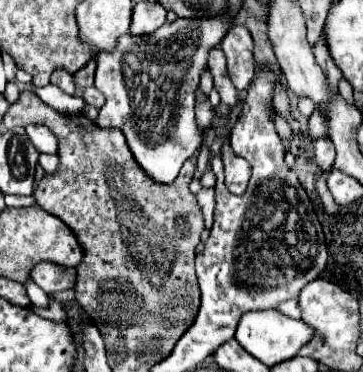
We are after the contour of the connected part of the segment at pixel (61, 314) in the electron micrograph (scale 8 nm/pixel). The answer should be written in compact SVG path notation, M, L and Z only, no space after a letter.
M50 301L48 307L32 307L34 313L38 313L40 317L48 317L48 319L58 319L64 321L66 319L66 309L62 301Z

